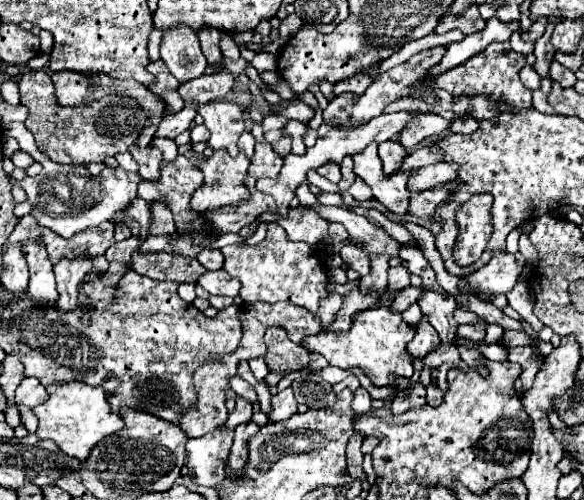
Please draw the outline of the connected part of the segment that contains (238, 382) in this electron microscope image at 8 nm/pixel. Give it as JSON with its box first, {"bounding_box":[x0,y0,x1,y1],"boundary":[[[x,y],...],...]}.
{"bounding_box":[229,375,257,401],"boundary":[[[235,375],[235,377],[231,377],[229,379],[229,387],[237,393],[237,395],[241,395],[241,397],[247,397],[249,401],[257,401],[257,395],[255,395],[255,391],[253,391],[253,387],[247,383],[247,381],[243,381],[239,375]]]}

